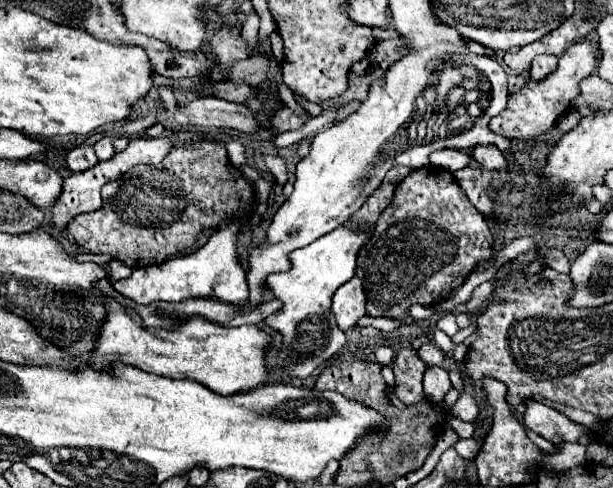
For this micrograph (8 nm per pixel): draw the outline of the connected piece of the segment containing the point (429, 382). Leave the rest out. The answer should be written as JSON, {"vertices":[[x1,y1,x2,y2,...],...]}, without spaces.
{"vertices":[[429,366,425,370,425,376,423,376,423,388,425,388,427,398,431,398,433,402,441,402,443,396,451,390,449,372,445,368]]}

